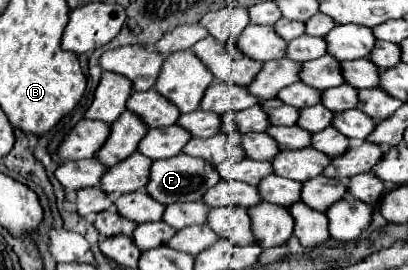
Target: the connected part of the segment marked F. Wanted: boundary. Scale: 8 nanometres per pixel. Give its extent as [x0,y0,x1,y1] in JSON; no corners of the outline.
[147,153,221,205]

